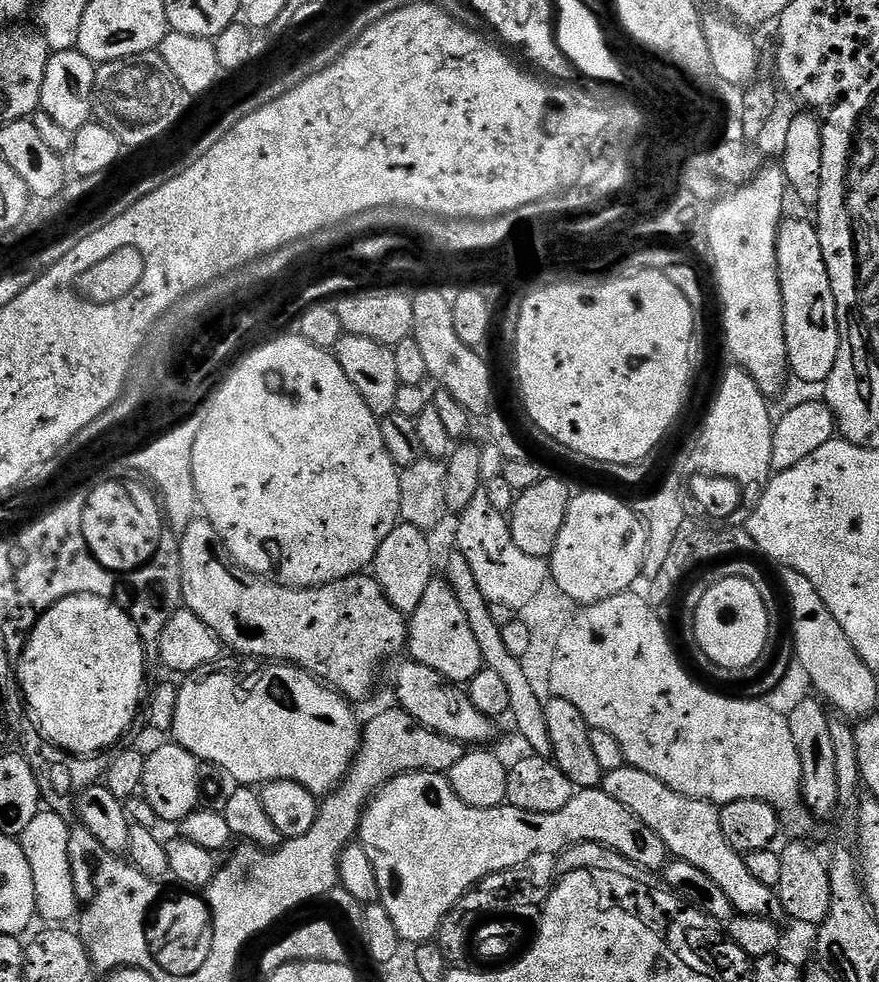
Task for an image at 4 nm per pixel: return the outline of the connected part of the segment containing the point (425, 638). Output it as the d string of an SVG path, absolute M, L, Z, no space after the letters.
M433 578L430 586L426 586L422 602L418 602L418 610L410 613L406 652L411 659L422 666L430 666L430 670L438 670L438 674L457 686L467 685L484 668L482 650L478 650L466 610L462 610L447 579Z

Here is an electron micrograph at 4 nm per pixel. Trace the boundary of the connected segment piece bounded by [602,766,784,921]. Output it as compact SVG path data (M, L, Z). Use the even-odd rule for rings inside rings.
M627 766L605 772L602 787L610 798L614 798L614 802L622 802L626 810L642 818L642 822L646 822L646 826L650 826L650 830L654 830L662 842L666 842L669 853L675 859L698 866L702 874L710 874L710 878L714 878L714 882L718 882L718 887L725 892L726 898L730 898L739 915L761 916L774 921L784 916L784 907L776 896L776 889L762 886L762 882L755 880L750 870L746 870L744 856L733 850L730 842L726 842L717 805L678 794L670 790L666 782L658 782L654 774Z

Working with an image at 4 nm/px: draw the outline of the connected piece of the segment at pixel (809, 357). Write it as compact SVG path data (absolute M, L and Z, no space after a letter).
M785 219L776 239L776 257L791 375L804 384L823 385L830 378L830 370L834 370L834 362L838 362L840 331L834 290L822 258L822 242L818 242L815 223Z

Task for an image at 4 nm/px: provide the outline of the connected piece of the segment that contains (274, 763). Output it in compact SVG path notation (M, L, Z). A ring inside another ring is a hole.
M227 658L221 659L214 664L207 664L198 670L187 673L183 677L184 681L179 681L176 693L178 694L178 706L174 710L174 722L172 723L171 739L180 744L190 754L194 754L197 760L205 765L213 764L229 781L235 782L240 786L263 786L271 780L289 780L298 782L306 786L316 797L323 798L328 793L333 792L344 780L348 773L348 768L352 765L352 760L360 748L360 733L362 731L362 720L356 717L356 712L351 703L345 700L340 693L333 688L329 688L319 676L312 675L306 669L298 667L296 664L287 662L265 662L255 658Z

